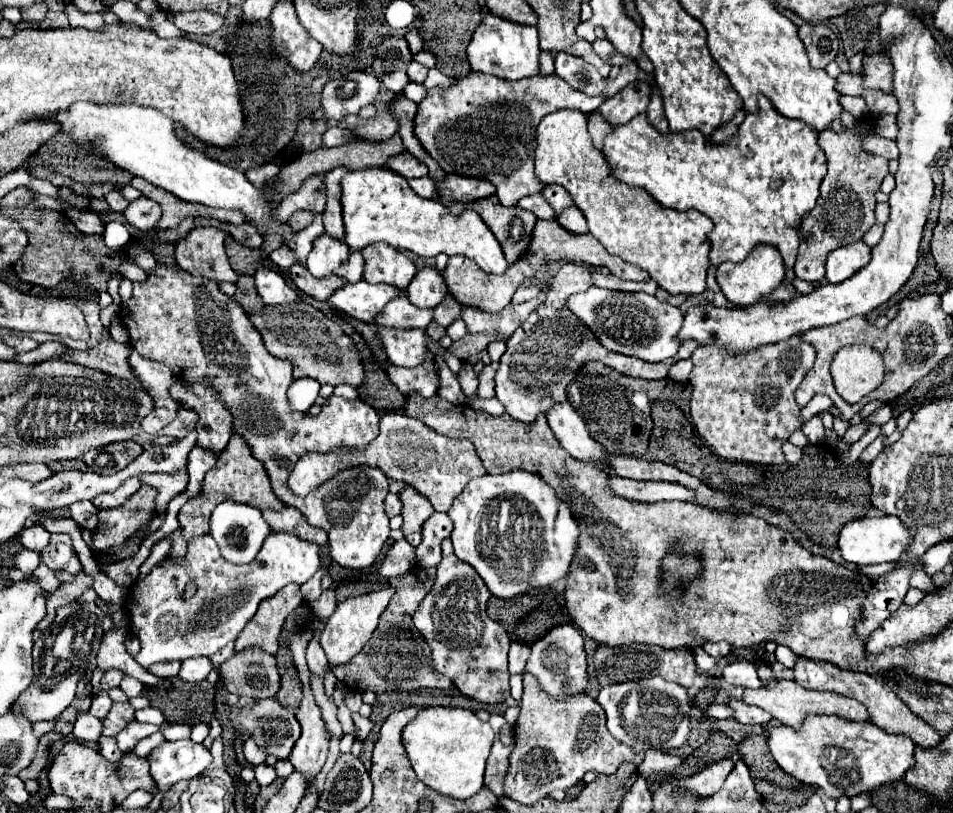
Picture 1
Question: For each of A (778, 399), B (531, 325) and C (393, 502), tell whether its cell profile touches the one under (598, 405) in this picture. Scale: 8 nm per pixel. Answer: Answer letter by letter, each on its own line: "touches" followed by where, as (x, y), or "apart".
A: touches (690, 398)
B: touches (615, 370)
C: apart

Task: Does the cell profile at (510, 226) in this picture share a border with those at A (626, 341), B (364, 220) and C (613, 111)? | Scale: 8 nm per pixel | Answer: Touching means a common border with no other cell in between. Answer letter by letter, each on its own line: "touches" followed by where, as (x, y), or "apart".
A: apart
B: touches (484, 225)
C: apart

